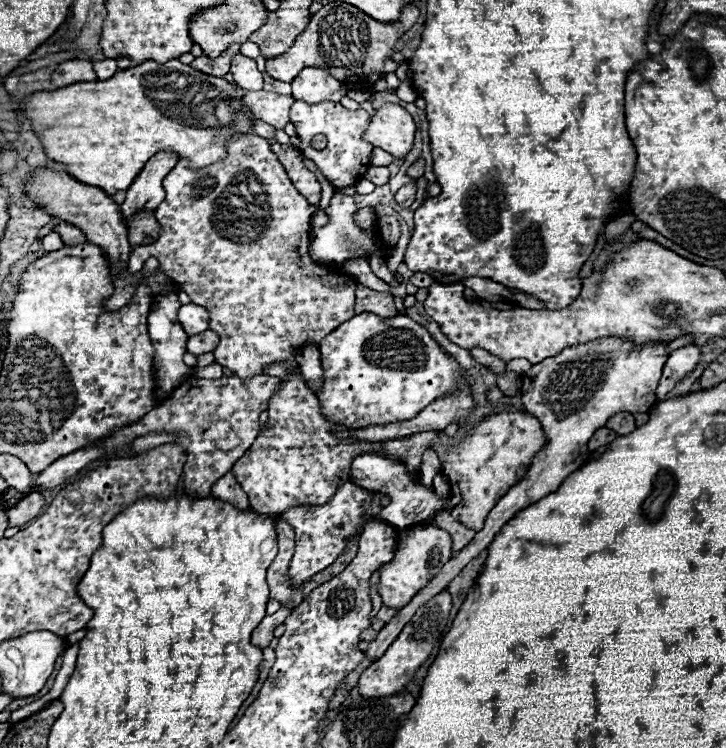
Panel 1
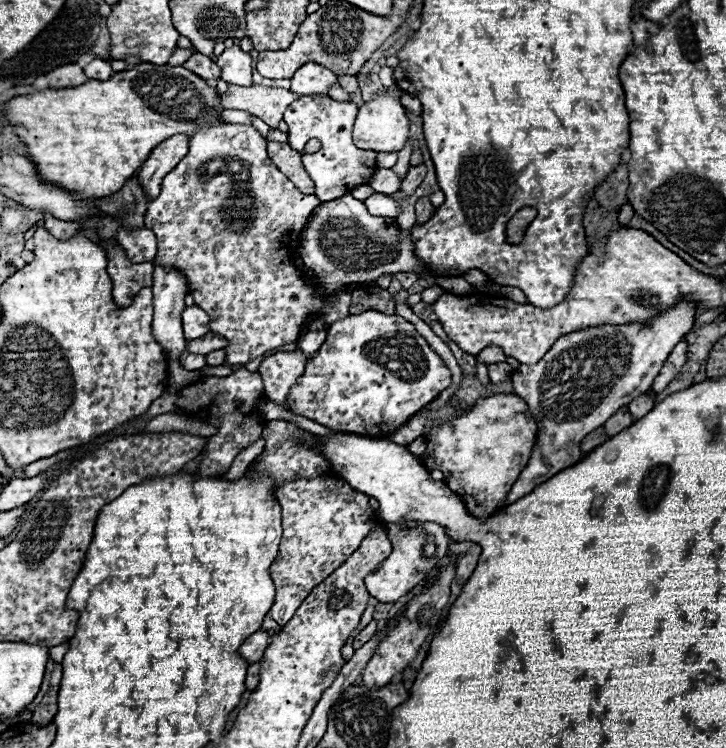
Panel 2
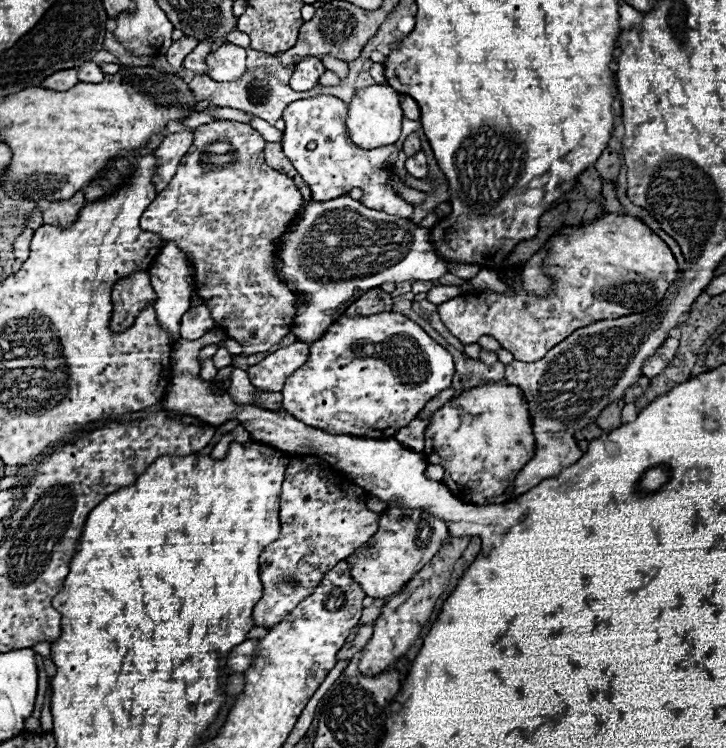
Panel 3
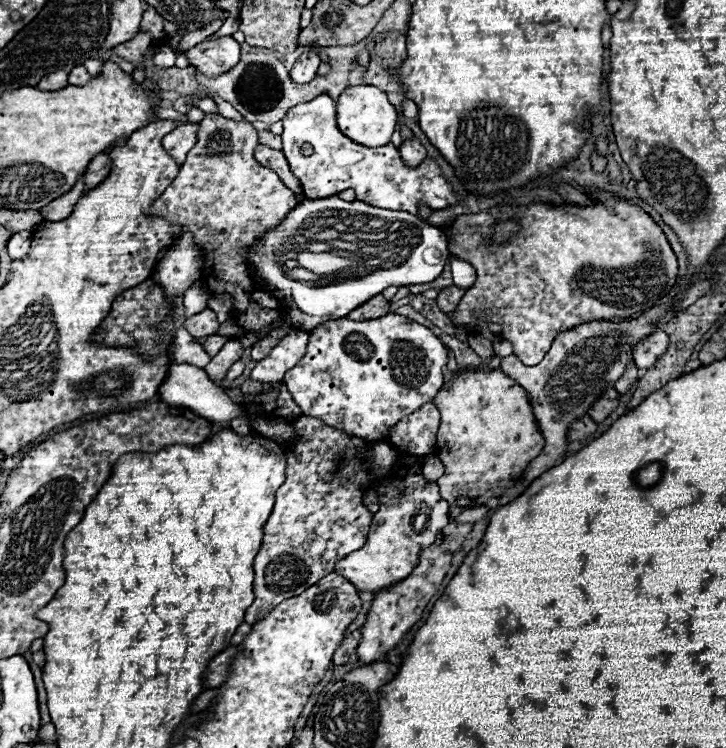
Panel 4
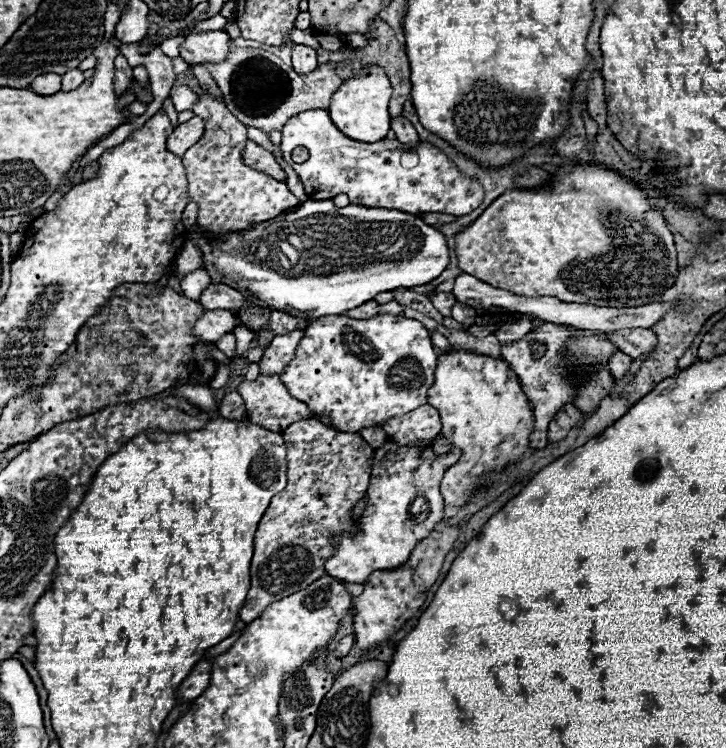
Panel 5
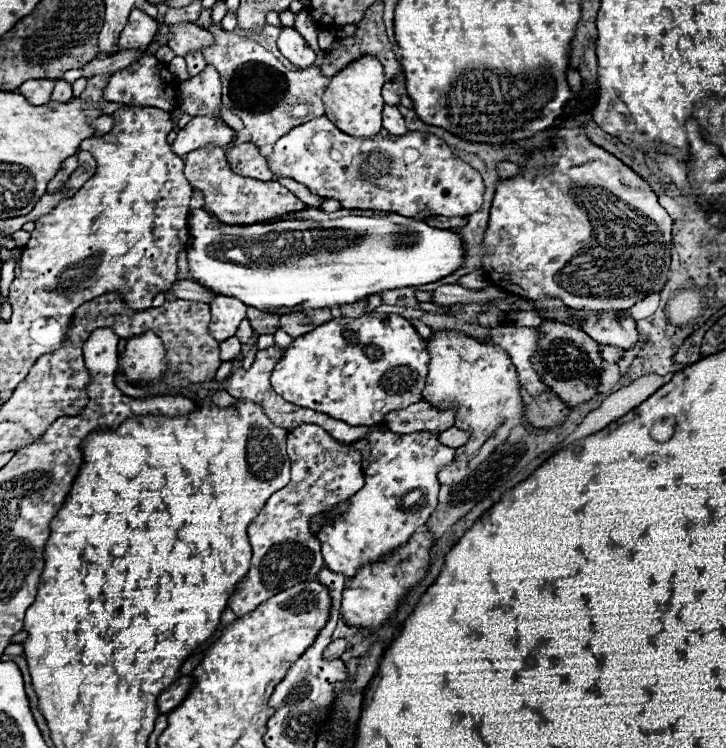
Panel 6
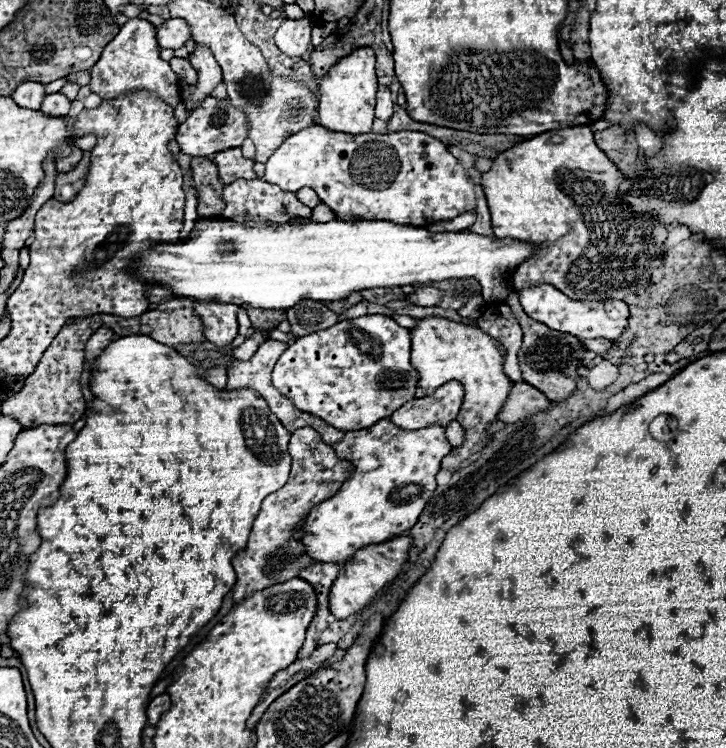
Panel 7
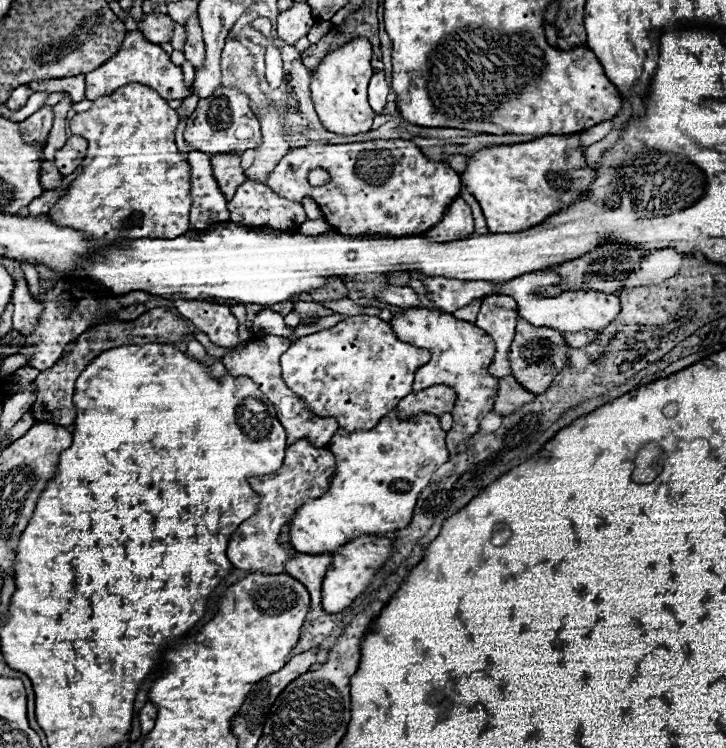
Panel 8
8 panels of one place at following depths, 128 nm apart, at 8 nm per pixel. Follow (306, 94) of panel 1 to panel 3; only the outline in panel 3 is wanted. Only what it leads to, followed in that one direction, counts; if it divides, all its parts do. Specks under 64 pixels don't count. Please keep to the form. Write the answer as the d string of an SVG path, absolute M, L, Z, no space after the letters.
M308 56L300 64L296 64L294 74L292 74L292 78L290 78L288 84L290 84L292 90L298 90L298 92L310 90L310 88L314 88L318 84L318 80L324 74L324 70L326 68L322 66L322 62L318 58Z

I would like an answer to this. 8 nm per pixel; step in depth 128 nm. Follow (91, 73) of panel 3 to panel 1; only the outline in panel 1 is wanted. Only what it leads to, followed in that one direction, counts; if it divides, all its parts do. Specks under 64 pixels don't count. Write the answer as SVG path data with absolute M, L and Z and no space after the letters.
M102 60L102 62L94 62L94 70L98 72L98 80L108 80L112 78L116 72L118 72L118 66L116 66L116 60Z

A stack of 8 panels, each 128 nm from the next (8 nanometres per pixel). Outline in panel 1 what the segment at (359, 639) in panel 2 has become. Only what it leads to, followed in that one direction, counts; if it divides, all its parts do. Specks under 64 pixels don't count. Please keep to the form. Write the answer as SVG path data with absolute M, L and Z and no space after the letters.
M376 620L376 622L374 622L374 624L370 626L370 628L362 632L362 634L360 635L360 642L358 643L358 647L359 648L364 647L364 640L367 642L373 641L376 638L378 632L382 630L382 628L384 628L384 622L380 622L380 620Z

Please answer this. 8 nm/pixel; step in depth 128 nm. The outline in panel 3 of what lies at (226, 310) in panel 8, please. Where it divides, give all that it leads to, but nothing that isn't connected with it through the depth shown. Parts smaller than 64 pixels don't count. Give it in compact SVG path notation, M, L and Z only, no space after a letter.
M192 306L184 316L182 316L182 328L180 334L182 338L188 340L198 340L206 332L210 332L216 326L216 322L210 316L210 310L206 306Z

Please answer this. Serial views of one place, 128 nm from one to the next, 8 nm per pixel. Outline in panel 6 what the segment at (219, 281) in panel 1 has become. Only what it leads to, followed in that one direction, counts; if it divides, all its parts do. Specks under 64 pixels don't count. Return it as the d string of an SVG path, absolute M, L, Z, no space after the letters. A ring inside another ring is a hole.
M206 66L198 76L180 84L180 108L190 116L220 118L220 74ZM234 140L224 148L206 146L206 148L192 150L184 158L184 174L190 180L192 188L204 194L204 210L210 216L216 216L224 224L256 224L262 220L270 220L270 218L306 208L306 204L300 198L296 198L288 188L280 186L274 180L262 182L256 178L246 178L236 174L226 160L226 152L232 146L234 146Z

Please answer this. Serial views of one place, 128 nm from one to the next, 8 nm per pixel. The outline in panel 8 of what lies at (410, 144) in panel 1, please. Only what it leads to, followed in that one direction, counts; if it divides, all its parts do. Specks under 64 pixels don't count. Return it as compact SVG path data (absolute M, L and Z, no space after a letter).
M354 38L348 44L336 48L330 52L322 64L312 72L312 100L316 106L316 112L320 116L320 122L326 130L334 134L362 134L368 132L372 126L372 120L376 112L368 104L368 82L374 74L372 70L372 46L364 38Z

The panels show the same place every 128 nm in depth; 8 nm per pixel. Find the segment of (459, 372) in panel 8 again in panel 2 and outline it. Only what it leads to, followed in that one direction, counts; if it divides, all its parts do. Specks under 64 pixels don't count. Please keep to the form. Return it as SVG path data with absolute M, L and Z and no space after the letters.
M494 394L478 400L468 414L448 422L438 420L432 426L424 466L428 470L442 470L446 484L464 500L470 514L484 520L500 508L506 492L524 470L536 442L536 430L524 400L516 394Z

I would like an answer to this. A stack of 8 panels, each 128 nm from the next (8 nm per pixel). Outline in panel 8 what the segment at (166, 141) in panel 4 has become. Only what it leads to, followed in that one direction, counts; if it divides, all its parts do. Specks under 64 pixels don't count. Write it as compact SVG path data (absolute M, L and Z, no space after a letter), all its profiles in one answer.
M218 88L212 96L200 98L196 110L190 114L186 130L184 130L184 140L200 152L208 154L224 154L224 152L236 152L242 154L244 150L258 148L260 144L260 124L256 116L250 110L248 96L242 92L236 92L234 88Z

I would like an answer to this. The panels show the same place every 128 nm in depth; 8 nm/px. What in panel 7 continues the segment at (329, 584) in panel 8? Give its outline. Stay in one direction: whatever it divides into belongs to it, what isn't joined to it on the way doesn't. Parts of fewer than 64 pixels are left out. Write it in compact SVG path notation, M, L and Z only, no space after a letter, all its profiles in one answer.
M400 536L400 538L392 538L384 544L374 544L374 546L368 546L368 548L362 548L360 552L356 552L356 556L344 564L344 572L332 584L332 590L330 590L332 614L338 620L344 620L344 618L364 610L402 572L404 564L408 562L410 546L412 546L412 538Z

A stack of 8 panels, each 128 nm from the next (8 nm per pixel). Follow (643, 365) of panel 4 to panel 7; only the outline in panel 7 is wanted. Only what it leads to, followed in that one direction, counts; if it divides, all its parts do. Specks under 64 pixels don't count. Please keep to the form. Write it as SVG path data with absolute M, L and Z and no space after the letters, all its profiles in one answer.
M540 284L540 286L532 286L532 288L524 288L518 292L520 296L520 304L526 310L526 314L536 320L546 324L552 330L560 330L560 332L568 332L574 334L578 338L608 338L608 340L618 340L622 336L622 332L628 326L628 304L624 304L622 300L608 300L608 302L580 302L580 300L570 300L568 296L564 296L560 290L556 290L550 284Z

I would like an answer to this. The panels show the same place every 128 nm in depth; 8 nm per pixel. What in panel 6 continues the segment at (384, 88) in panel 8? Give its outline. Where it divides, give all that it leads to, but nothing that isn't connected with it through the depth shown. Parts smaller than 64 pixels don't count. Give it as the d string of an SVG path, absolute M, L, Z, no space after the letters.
M384 106L384 128L392 134L392 136L402 136L408 132L406 128L406 120L402 118L402 114L398 112L396 106Z

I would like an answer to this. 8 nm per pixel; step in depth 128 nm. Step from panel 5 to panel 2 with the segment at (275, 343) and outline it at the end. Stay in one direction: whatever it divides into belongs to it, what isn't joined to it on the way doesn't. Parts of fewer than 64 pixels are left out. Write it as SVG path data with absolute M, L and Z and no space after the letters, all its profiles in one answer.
M300 350L296 352L276 352L264 358L260 366L260 374L264 380L264 394L274 404L290 410L288 394L292 386L298 384L298 378L304 374L306 358Z

